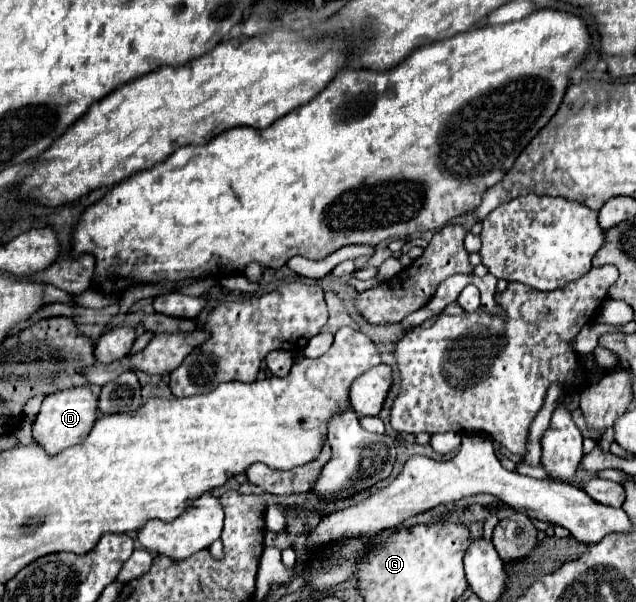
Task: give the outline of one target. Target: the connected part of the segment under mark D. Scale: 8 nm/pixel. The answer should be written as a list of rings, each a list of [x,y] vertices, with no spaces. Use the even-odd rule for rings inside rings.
[[[77,386],[63,392],[55,392],[43,400],[41,412],[33,422],[33,442],[43,446],[49,456],[57,456],[57,452],[73,444],[81,444],[91,432],[95,420],[97,420],[97,396],[93,394],[91,386]]]

